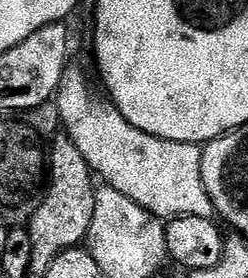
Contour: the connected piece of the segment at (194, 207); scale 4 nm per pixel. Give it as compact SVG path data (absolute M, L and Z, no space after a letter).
M75 65L65 67L54 96L60 127L67 139L78 145L93 176L163 221L180 215L213 218L216 210L202 185L201 148L195 143L166 141L130 125L116 104L104 99L92 92L87 77Z

